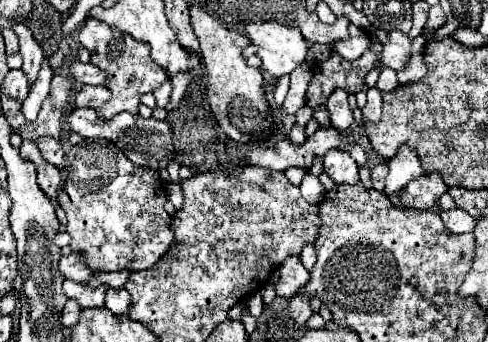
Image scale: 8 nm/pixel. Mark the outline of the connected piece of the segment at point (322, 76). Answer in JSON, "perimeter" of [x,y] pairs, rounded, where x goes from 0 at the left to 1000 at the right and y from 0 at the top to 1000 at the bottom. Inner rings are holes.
{"perimeter":[[[754,149],[730,178],[705,178],[697,161],[680,161],[672,178],[652,184],[643,196],[643,225],[631,254],[631,313],[648,319],[652,307],[668,301],[668,284],[701,254],[713,272],[734,272],[746,254],[746,225],[754,219],[758,202],[783,196],[775,184],[770,155]]]}

